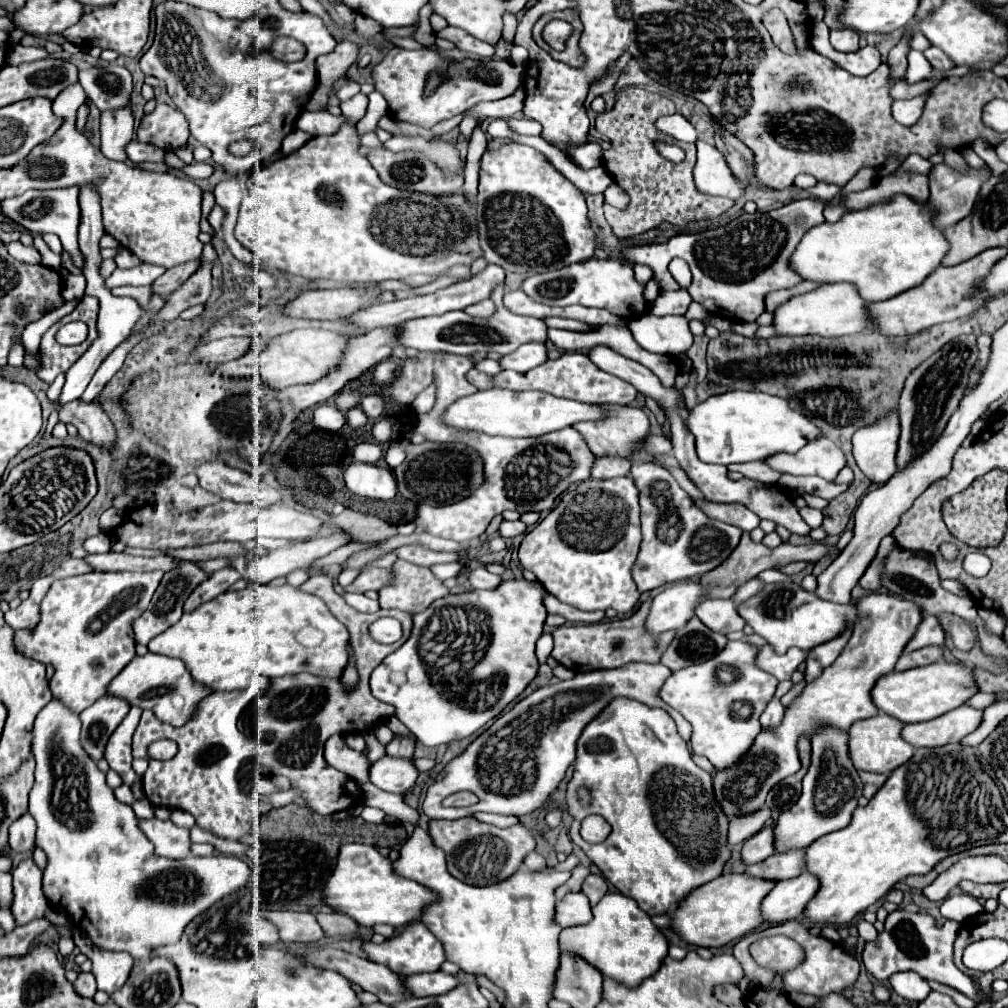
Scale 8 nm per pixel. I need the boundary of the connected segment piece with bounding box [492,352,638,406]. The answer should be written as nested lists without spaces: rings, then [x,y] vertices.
[[[564,352],[558,360],[546,360],[544,364],[524,374],[518,374],[512,370],[498,372],[492,378],[492,384],[494,388],[508,388],[508,390],[540,390],[540,392],[548,392],[560,398],[570,398],[570,400],[588,404],[612,403],[625,406],[630,405],[638,394],[634,386],[630,386],[628,382],[616,376],[600,372],[600,368],[594,366],[586,354],[578,354],[578,352]]]

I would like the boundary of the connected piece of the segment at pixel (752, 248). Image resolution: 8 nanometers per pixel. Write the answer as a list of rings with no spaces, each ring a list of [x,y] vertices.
[[[794,200],[772,212],[744,212],[720,228],[710,228],[698,234],[676,234],[664,244],[628,246],[620,250],[620,258],[628,264],[644,264],[652,268],[660,292],[680,288],[668,272],[668,264],[672,258],[684,258],[692,270],[688,294],[694,302],[702,304],[710,314],[754,322],[764,312],[764,296],[768,292],[790,288],[800,282],[800,278],[790,270],[788,258],[804,232],[825,221],[823,210],[824,202],[820,200]]]

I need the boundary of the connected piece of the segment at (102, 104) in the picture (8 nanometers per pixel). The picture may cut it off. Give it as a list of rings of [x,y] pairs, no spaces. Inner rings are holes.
[[[108,64],[80,70],[78,82],[98,110],[114,110],[130,104],[132,76],[122,66]]]

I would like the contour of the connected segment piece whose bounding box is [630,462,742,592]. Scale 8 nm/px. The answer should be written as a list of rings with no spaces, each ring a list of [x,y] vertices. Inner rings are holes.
[[[652,462],[632,464],[630,476],[640,490],[642,546],[634,564],[634,582],[640,592],[650,592],[668,582],[690,580],[720,566],[738,546],[742,530],[708,518],[678,486],[672,474]]]

